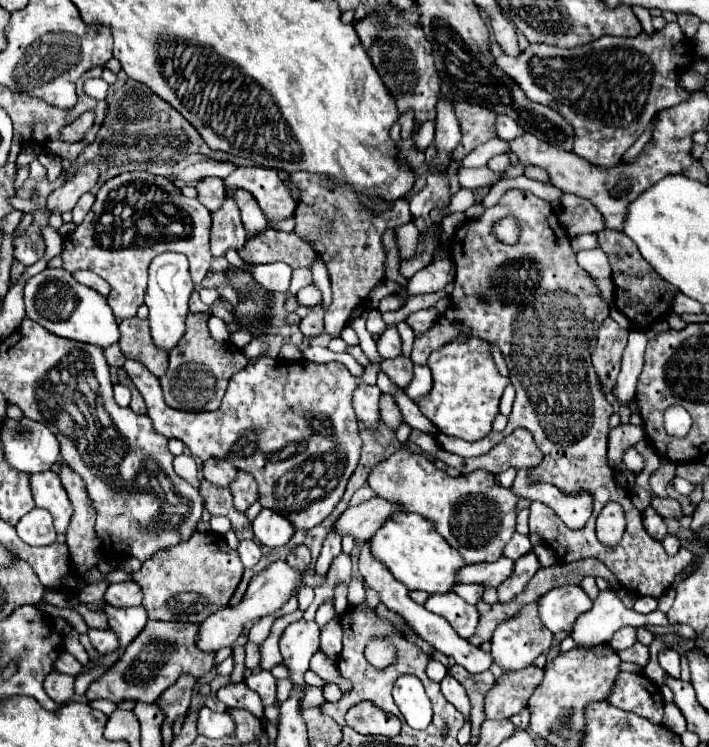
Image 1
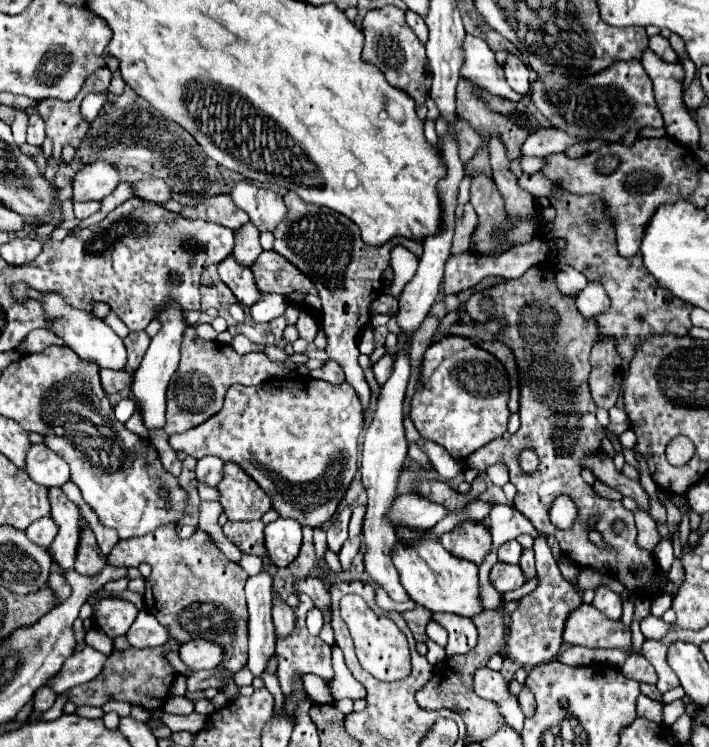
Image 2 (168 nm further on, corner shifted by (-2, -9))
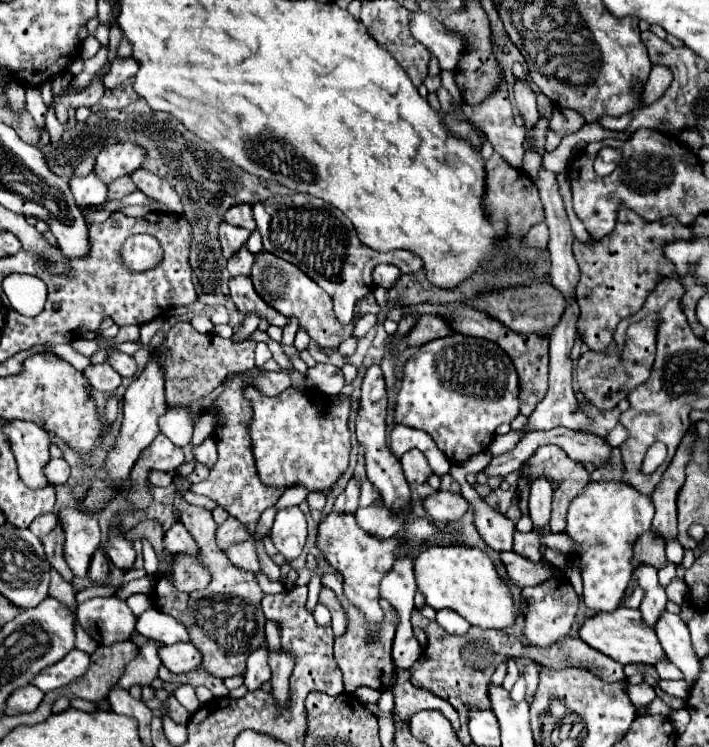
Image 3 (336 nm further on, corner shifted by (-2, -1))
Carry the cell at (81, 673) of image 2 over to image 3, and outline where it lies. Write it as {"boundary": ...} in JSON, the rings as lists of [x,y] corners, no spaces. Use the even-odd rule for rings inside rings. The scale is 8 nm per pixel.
{"boundary":[[[74,648],[68,656],[64,656],[64,660],[56,662],[54,666],[40,672],[40,676],[36,676],[32,680],[32,684],[36,684],[42,692],[50,692],[60,686],[66,686],[72,680],[76,680],[78,676],[84,676],[84,672],[88,670],[88,660],[90,660],[88,652]]]}

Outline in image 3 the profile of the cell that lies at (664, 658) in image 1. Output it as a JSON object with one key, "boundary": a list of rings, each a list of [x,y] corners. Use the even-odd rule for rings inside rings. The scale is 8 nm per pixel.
{"boundary":[[[654,698],[654,702],[648,706],[648,708],[636,708],[638,714],[664,714],[664,716],[670,716],[672,714],[672,708],[668,704],[664,704],[660,698]]]}

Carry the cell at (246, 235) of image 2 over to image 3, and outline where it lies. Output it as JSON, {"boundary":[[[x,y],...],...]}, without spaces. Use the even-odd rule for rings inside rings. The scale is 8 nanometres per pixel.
{"boundary":[[[240,248],[240,252],[236,252],[236,256],[232,256],[232,260],[228,260],[228,272],[230,276],[238,276],[238,274],[250,274],[250,268],[254,264],[254,254],[246,248]]]}

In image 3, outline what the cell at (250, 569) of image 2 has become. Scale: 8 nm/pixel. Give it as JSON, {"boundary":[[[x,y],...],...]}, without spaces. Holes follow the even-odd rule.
{"boundary":[[[257,573],[255,577],[265,594],[278,594],[286,591],[286,587],[281,581],[269,580],[269,578],[263,573]]]}

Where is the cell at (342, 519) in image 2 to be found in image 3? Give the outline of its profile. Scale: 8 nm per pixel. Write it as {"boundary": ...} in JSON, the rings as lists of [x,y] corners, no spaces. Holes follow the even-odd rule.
{"boundary":[[[350,480],[348,486],[346,486],[346,490],[336,498],[334,512],[354,514],[358,510],[358,492],[360,492],[360,484],[356,480]]]}

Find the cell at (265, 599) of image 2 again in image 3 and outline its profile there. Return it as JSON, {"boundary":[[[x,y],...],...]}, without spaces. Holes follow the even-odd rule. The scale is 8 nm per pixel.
{"boundary":[[[260,646],[256,652],[248,656],[246,672],[244,672],[244,684],[248,690],[260,688],[264,682],[270,680],[270,668],[268,668],[268,646]]]}

